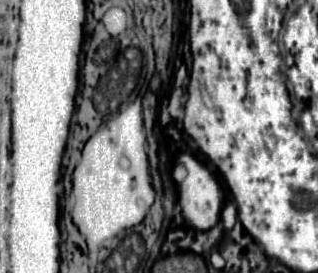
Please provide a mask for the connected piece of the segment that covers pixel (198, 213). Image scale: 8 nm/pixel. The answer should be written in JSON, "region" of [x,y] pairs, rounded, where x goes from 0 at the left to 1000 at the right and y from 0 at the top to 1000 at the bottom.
{"region":[[[594,564],[557,571],[557,601],[588,623],[588,645],[563,674],[563,747],[582,806],[619,842],[670,835],[701,755],[682,659],[638,601],[626,601]]]}

